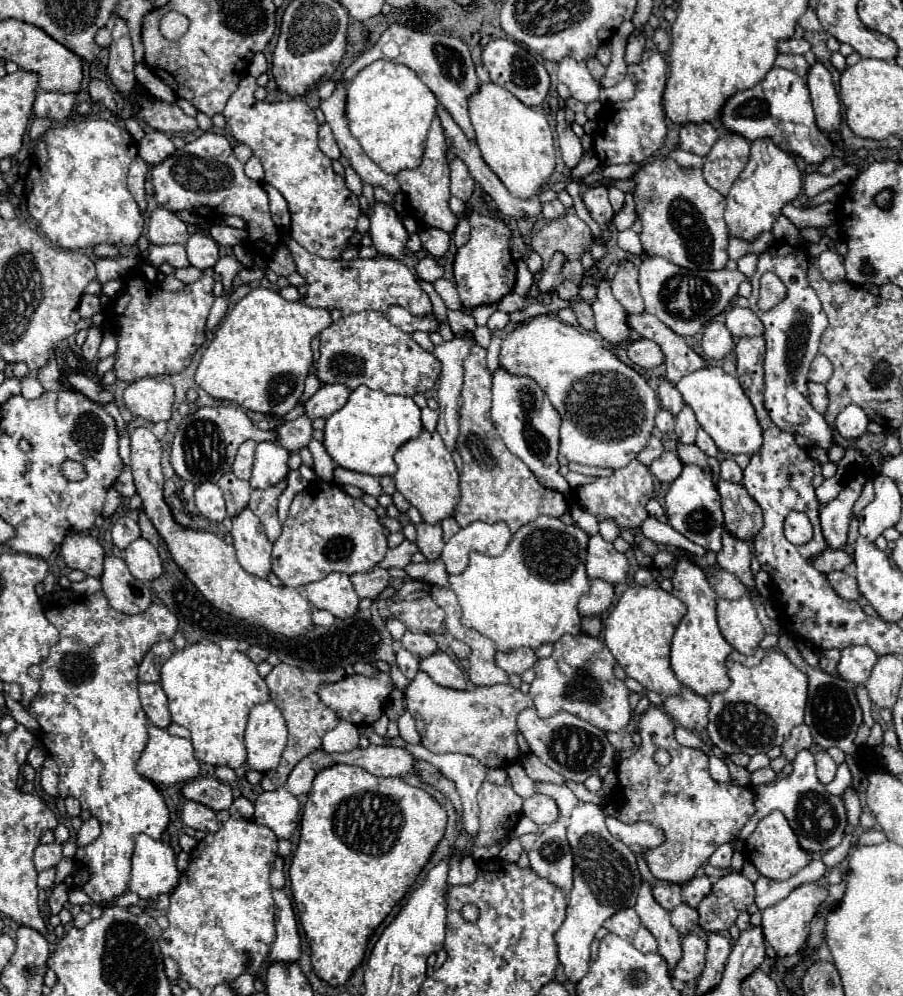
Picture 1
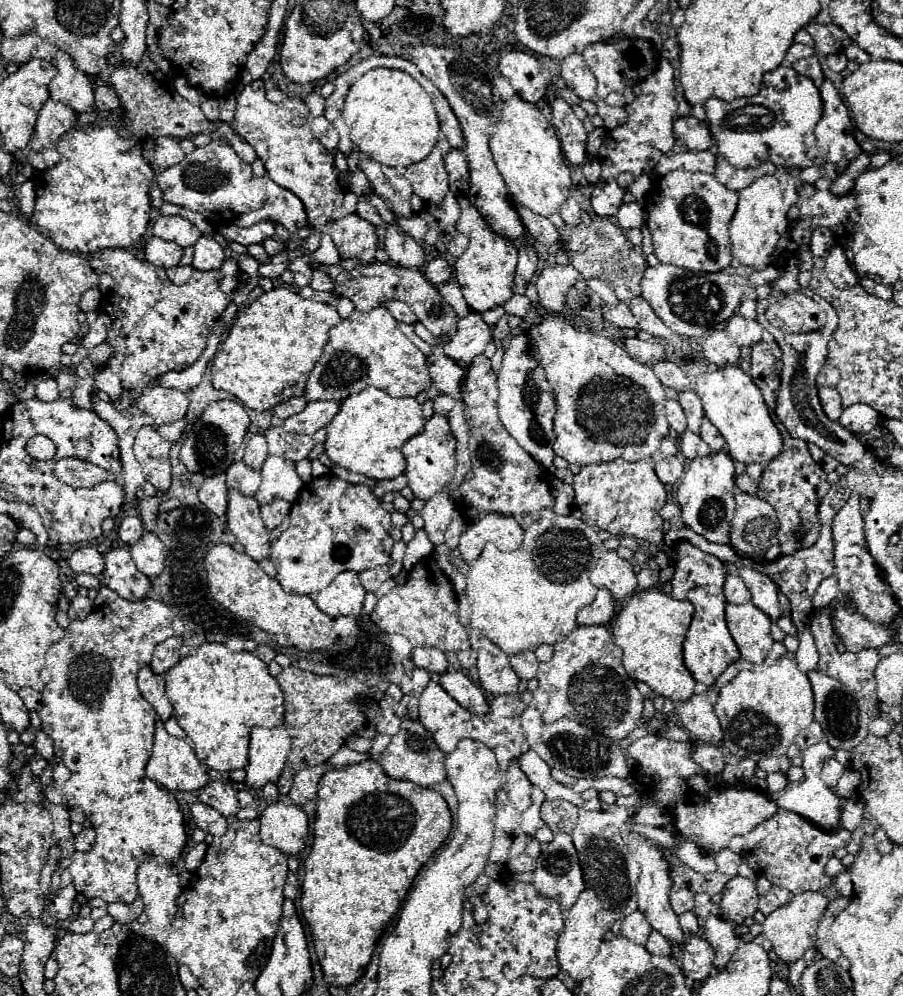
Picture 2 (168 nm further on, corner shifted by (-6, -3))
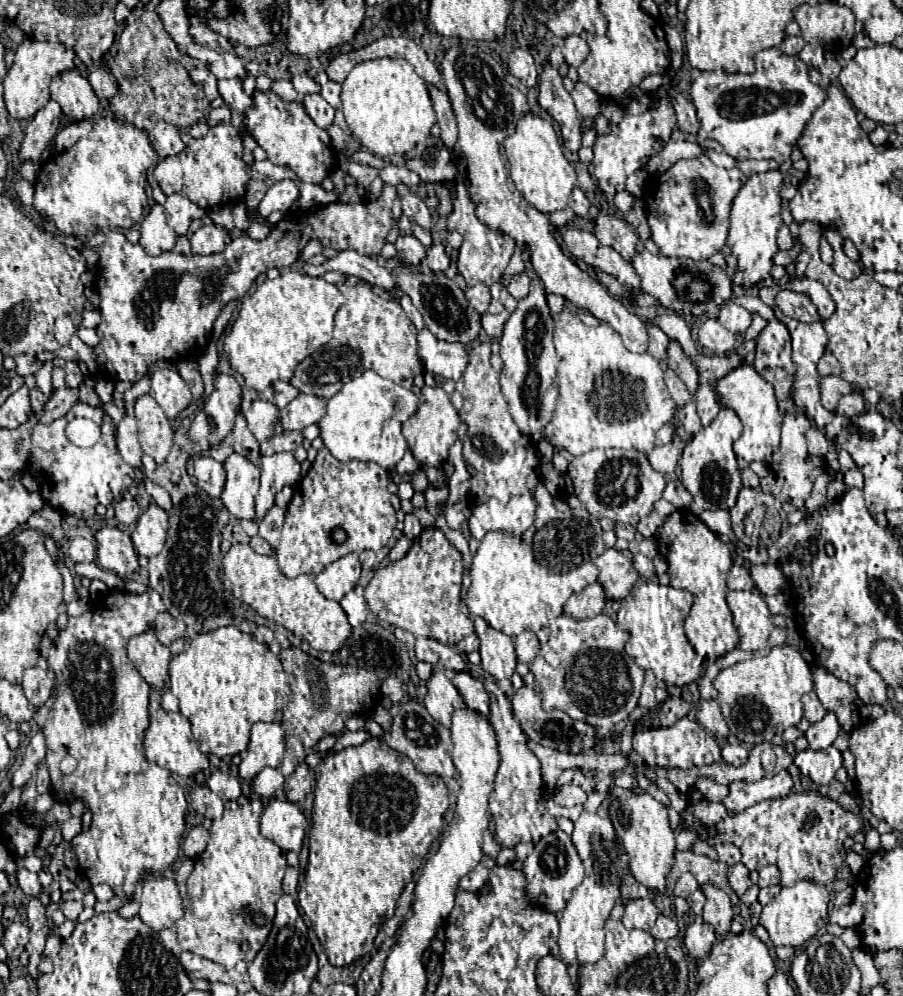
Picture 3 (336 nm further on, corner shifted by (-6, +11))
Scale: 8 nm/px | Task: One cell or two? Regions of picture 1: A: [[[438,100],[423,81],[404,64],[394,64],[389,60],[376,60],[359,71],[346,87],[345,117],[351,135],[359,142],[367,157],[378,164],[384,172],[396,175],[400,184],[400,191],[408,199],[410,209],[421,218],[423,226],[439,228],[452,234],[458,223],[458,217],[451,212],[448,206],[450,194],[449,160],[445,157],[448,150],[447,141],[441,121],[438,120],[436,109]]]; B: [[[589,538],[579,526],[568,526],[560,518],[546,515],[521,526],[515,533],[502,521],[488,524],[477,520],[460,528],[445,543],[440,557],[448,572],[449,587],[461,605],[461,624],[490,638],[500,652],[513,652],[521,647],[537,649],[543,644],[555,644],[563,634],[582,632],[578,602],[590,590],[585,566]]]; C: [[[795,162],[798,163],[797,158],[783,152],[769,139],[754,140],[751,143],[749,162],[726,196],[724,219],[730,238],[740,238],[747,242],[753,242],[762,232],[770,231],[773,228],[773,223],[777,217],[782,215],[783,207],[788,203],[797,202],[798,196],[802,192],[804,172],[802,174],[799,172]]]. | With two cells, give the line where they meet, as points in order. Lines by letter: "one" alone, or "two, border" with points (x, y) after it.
A: two, border (435, 114), (428, 128), (420, 162), (415, 167), (402, 169), (396, 175)
B: two, border (512, 533), (504, 550), (498, 555), (473, 550), (468, 555), (464, 569), (448, 575)
C: one

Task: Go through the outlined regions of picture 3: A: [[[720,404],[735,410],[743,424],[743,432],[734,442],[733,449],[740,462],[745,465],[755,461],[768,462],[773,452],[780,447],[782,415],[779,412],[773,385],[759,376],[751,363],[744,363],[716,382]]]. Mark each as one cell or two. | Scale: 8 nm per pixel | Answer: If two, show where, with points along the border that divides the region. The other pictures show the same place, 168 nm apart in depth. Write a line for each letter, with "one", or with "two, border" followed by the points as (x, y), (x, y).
A: one

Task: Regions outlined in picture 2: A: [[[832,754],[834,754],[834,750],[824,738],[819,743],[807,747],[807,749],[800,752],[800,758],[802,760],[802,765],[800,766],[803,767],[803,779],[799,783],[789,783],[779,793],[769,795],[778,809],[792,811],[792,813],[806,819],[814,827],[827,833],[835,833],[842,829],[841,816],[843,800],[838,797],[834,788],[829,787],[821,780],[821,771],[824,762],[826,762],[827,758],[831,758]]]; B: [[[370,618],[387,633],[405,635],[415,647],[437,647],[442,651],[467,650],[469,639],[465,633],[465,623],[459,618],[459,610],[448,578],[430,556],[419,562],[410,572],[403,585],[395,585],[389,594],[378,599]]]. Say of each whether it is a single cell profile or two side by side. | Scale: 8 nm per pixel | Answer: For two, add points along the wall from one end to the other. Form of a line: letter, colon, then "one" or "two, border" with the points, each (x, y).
A: one
B: one

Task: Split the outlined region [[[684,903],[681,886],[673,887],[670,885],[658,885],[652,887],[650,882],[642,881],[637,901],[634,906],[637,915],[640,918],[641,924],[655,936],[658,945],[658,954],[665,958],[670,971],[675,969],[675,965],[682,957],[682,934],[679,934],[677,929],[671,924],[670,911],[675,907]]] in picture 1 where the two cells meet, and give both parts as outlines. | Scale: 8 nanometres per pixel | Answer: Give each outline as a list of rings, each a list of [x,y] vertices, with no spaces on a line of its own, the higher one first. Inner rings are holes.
[[[642,881],[634,906],[641,924],[655,936],[658,954],[665,958],[670,971],[682,957],[682,934],[671,924],[670,911],[665,910],[655,900],[650,882]]]
[[[658,885],[652,887],[652,892],[658,904],[667,911],[672,911],[684,903],[681,886]]]

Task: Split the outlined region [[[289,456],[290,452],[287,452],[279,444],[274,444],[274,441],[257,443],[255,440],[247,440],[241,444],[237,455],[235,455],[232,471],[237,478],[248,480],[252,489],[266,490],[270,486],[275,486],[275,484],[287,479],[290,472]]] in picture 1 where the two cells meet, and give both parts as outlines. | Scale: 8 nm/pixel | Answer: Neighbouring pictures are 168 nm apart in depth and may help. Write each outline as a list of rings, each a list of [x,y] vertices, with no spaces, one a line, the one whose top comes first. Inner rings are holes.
[[[247,440],[239,447],[237,455],[235,455],[235,461],[232,464],[232,471],[237,478],[250,480],[257,445],[258,443],[255,440]]]
[[[274,441],[258,443],[253,470],[248,480],[251,488],[266,490],[286,480],[290,472],[289,456],[290,452],[279,444],[274,444]]]

